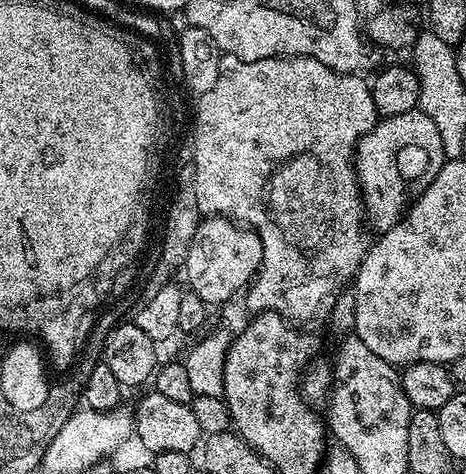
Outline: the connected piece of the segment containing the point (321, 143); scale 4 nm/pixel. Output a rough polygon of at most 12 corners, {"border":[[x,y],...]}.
{"border":[[222,54],[202,216],[263,245],[250,312],[324,316],[367,250],[370,84]]}

